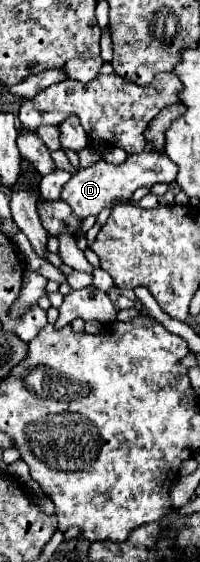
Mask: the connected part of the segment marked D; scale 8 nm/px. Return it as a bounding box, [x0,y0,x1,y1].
[62,153,178,219]

